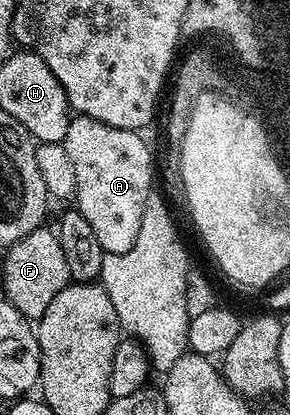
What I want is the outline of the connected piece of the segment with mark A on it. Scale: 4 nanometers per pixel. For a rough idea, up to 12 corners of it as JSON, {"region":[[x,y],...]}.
{"region":[[71,117],[76,209],[105,253],[136,243],[152,191],[137,130]]}

